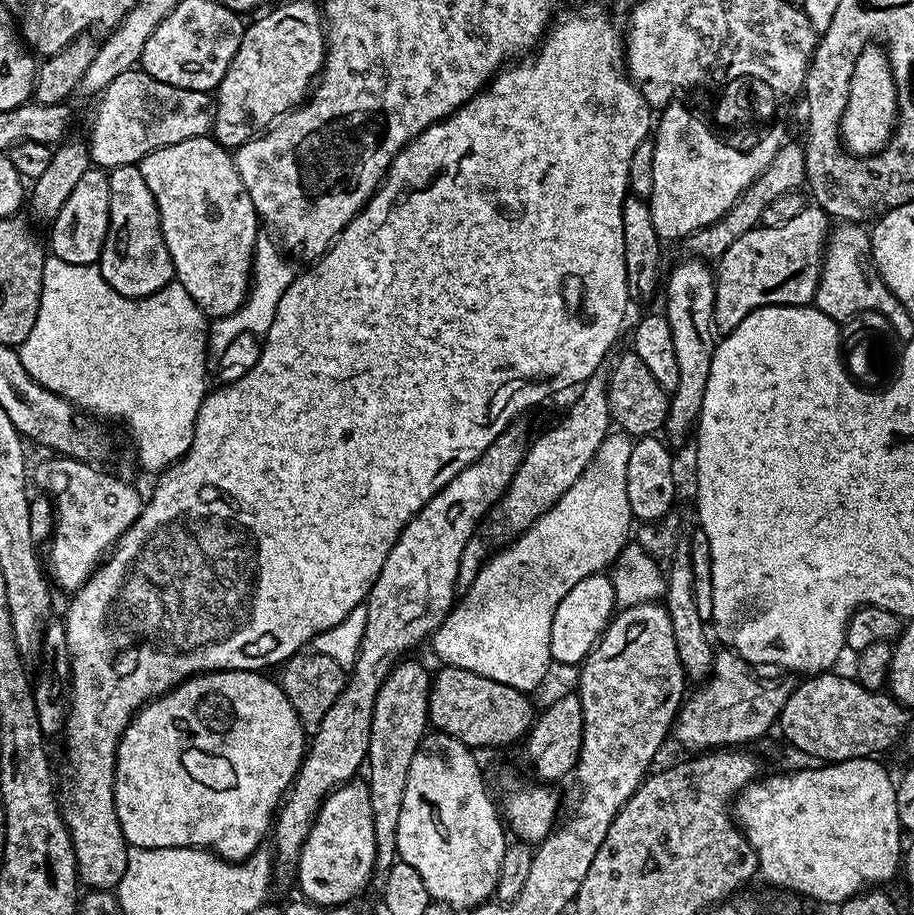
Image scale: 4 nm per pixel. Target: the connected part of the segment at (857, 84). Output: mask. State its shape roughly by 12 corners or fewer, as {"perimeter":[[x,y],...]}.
{"perimeter":[[863,48],[850,78],[840,138],[874,156],[896,128],[887,51]]}

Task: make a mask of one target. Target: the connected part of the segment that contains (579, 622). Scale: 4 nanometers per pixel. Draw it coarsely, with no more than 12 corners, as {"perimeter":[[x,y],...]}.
{"perimeter":[[607,573],[582,578],[554,612],[553,661],[581,665],[615,613]]}

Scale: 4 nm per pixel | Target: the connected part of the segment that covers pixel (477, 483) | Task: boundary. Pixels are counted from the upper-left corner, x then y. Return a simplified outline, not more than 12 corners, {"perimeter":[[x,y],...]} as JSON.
{"perimeter":[[509,426],[402,530],[366,634],[270,834],[295,881],[322,802],[365,767],[393,665],[457,603],[458,562],[526,439]]}

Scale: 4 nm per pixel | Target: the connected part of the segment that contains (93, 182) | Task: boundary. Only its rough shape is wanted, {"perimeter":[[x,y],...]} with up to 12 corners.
{"perimeter":[[89,166],[51,221],[51,255],[96,264],[110,182]]}

